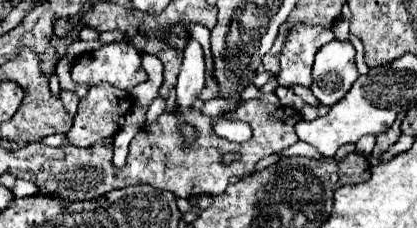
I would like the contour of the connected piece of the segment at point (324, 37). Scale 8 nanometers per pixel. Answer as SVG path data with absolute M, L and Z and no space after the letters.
M294 27L280 55L280 73L276 75L278 85L310 87L314 55L318 53L318 47L330 43L332 39L334 33L324 27Z

